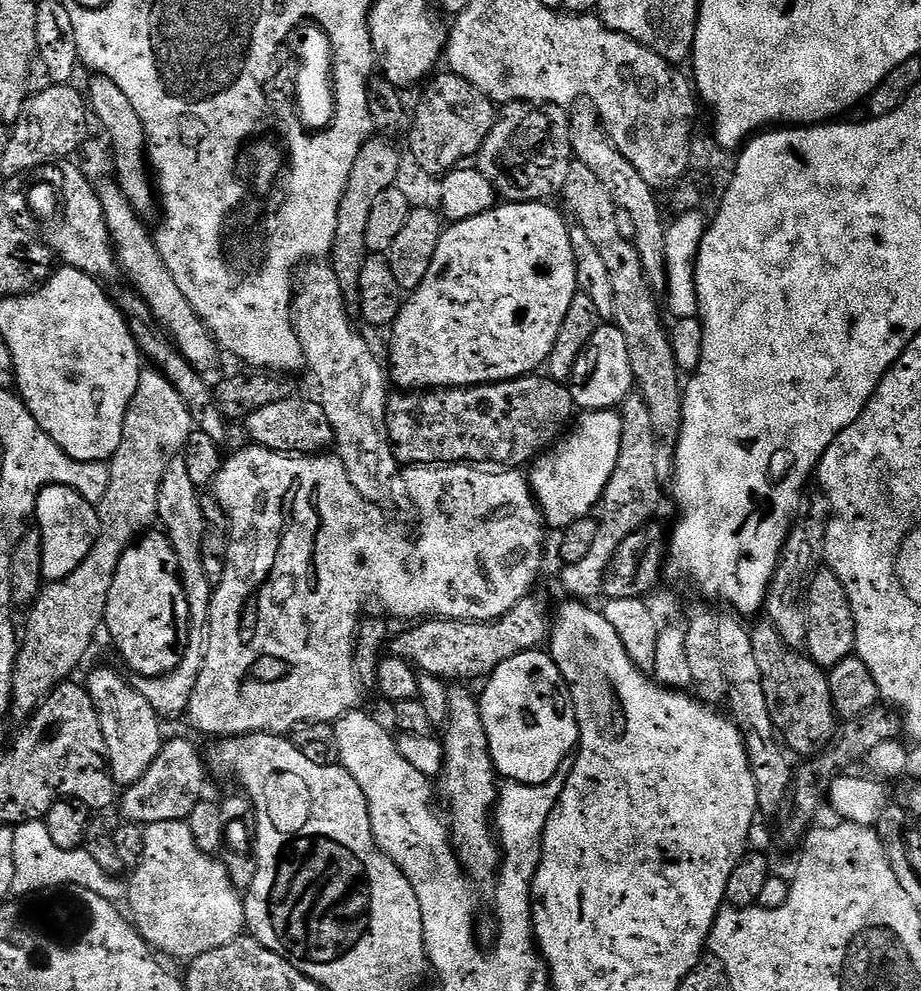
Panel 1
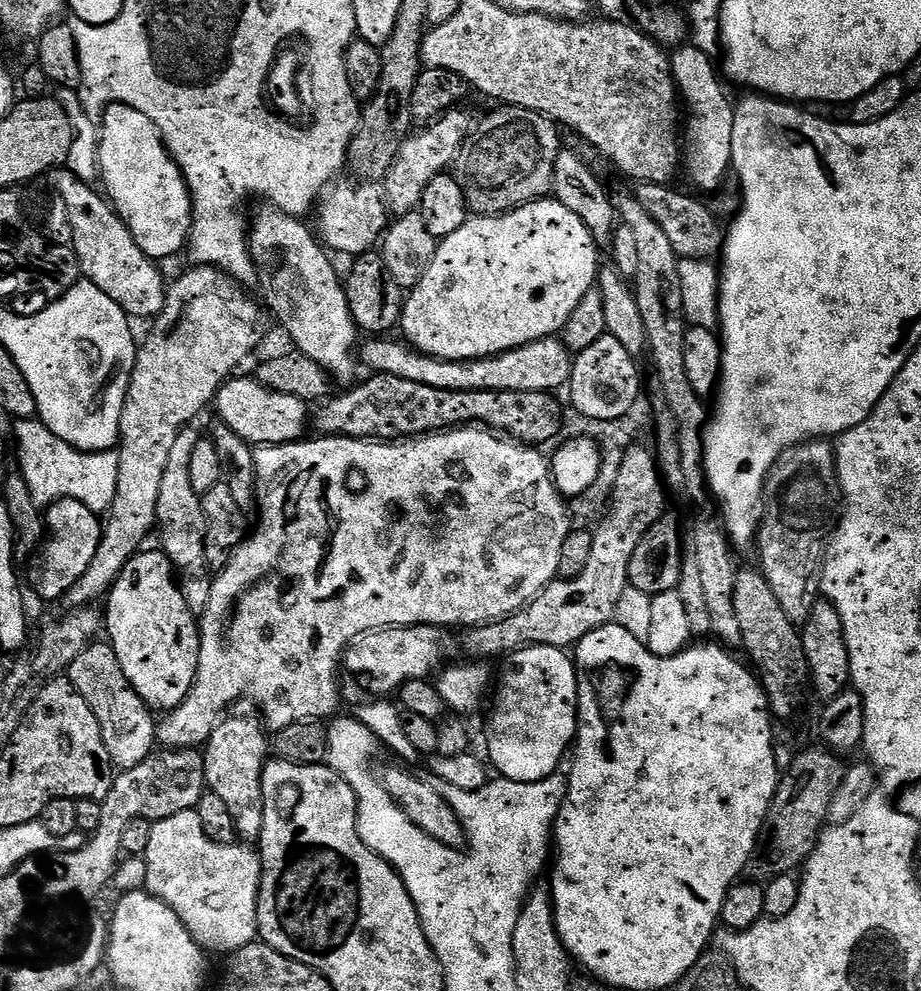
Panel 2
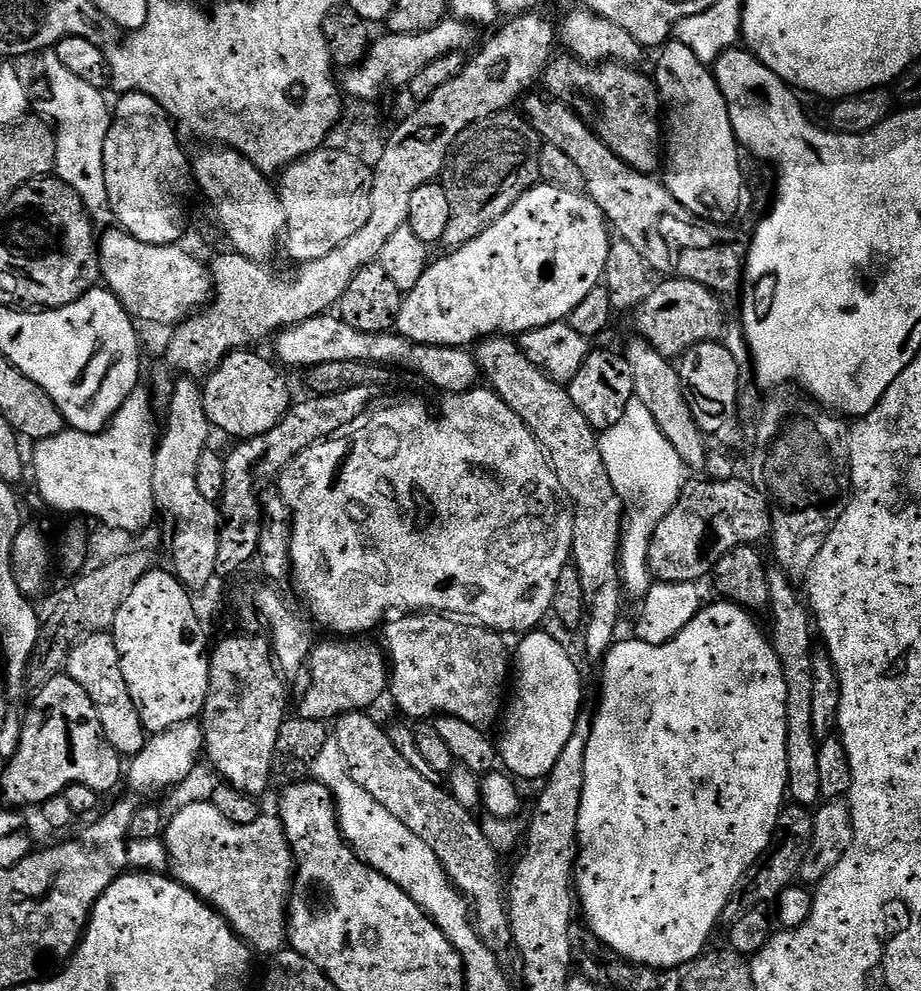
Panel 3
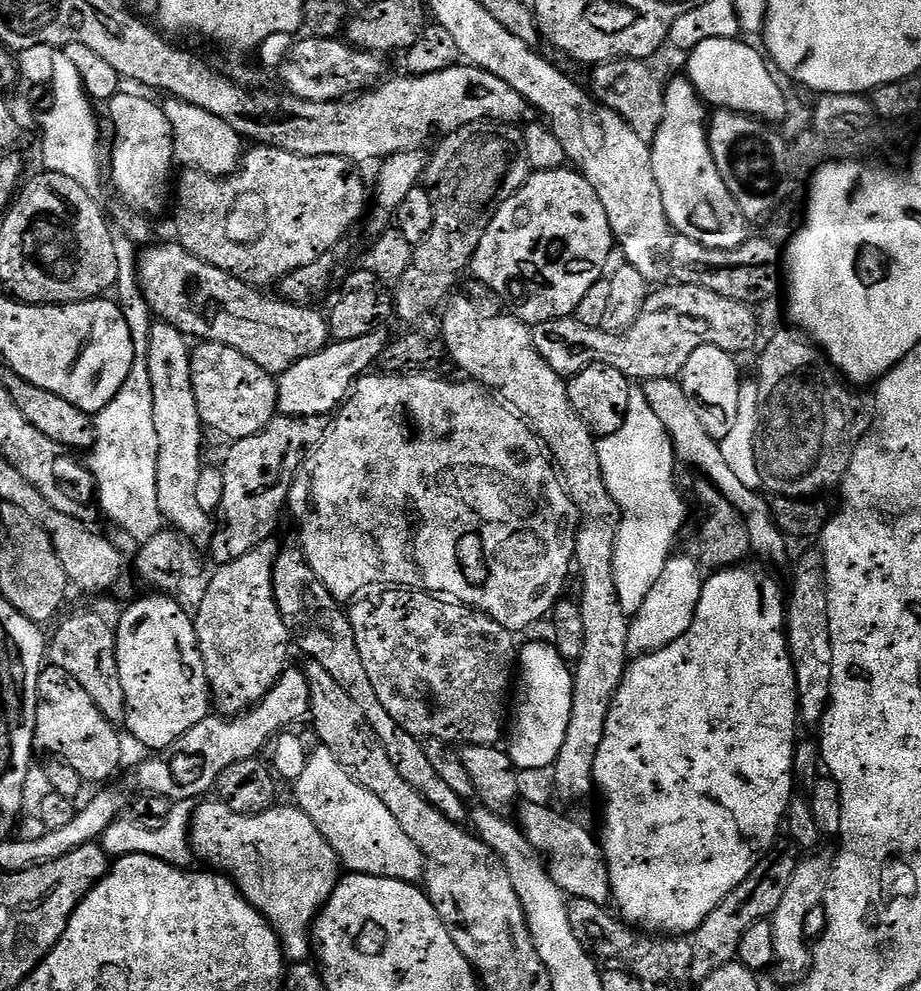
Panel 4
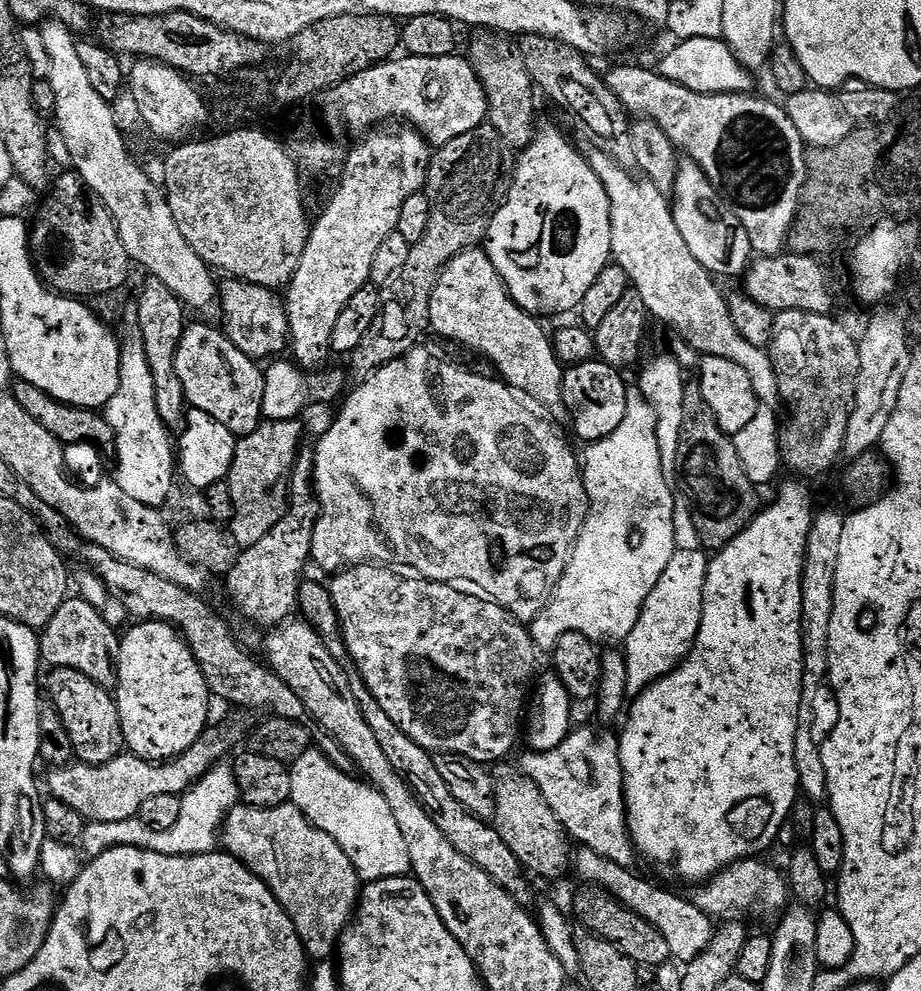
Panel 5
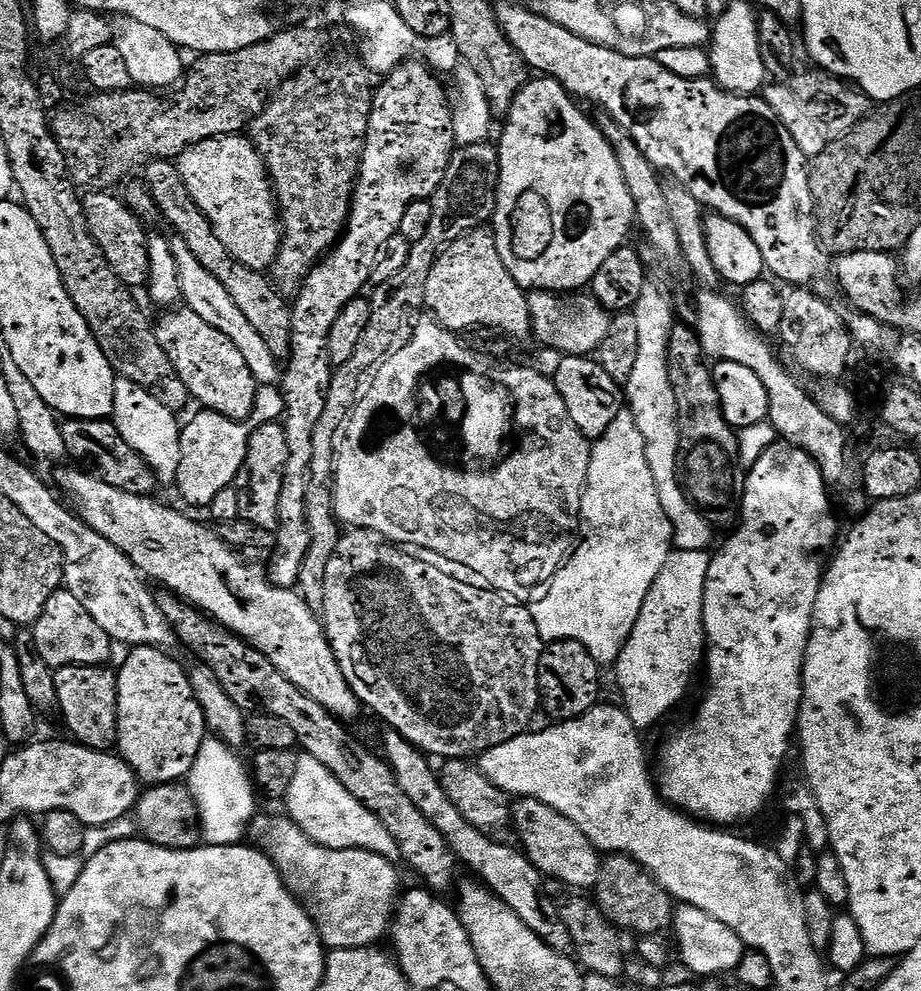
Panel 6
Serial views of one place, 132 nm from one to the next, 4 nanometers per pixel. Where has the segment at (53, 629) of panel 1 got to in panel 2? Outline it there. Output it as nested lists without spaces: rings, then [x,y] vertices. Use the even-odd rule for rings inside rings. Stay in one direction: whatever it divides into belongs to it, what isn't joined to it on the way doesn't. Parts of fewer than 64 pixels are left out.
[[[212,265],[189,267],[173,285],[167,287],[164,306],[154,318],[154,328],[145,344],[137,347],[134,370],[128,387],[128,397],[122,406],[120,419],[120,481],[114,502],[106,513],[103,536],[93,561],[88,565],[76,585],[66,595],[72,606],[88,606],[99,598],[107,597],[114,586],[118,574],[126,566],[130,557],[145,547],[144,539],[153,535],[156,523],[156,503],[158,490],[162,490],[162,474],[166,474],[166,461],[170,450],[183,428],[193,423],[192,419],[215,401],[221,386],[235,373],[233,372],[260,344],[266,332],[265,309],[247,293],[243,285],[237,283],[219,268]]]

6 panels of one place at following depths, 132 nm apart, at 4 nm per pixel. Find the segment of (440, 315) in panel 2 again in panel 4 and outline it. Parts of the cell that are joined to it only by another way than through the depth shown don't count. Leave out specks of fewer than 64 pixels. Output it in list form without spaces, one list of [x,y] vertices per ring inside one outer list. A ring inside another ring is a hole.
[[[567,167],[553,172],[533,171],[512,197],[492,212],[490,226],[482,234],[470,265],[470,272],[482,283],[496,287],[497,294],[512,307],[511,315],[529,326],[571,317],[586,290],[605,275],[608,255],[612,248],[614,252],[612,227],[595,188],[579,171],[568,171]],[[377,330],[362,334],[362,338],[329,343],[321,352],[294,362],[278,376],[276,389],[279,415],[328,416],[335,413],[348,399],[356,381],[371,369],[368,367],[373,367],[389,341],[389,334]]]

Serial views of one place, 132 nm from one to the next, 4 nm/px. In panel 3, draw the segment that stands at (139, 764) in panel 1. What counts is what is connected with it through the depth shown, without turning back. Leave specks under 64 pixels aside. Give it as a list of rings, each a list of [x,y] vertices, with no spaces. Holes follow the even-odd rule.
[[[111,631],[96,632],[77,642],[68,653],[66,675],[78,682],[78,686],[86,690],[90,702],[94,702],[94,710],[98,710],[98,722],[102,722],[106,742],[110,742],[110,746],[114,746],[121,757],[137,756],[143,750],[146,739],[144,723],[138,714],[138,706],[134,706],[134,698],[130,698],[126,678],[122,678],[122,662],[118,658],[118,646]]]

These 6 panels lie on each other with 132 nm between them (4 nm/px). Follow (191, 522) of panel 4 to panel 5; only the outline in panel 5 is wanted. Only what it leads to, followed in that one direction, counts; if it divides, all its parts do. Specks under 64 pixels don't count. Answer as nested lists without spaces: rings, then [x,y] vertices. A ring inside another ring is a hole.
[[[149,279],[147,283],[148,285],[141,290],[140,297],[137,298],[136,305],[134,305],[136,321],[142,334],[146,362],[154,380],[158,414],[166,425],[179,425],[186,415],[186,401],[182,384],[178,382],[178,376],[174,370],[174,358],[177,344],[186,327],[186,319],[184,320],[186,309],[184,303],[170,289],[162,287],[157,280]]]

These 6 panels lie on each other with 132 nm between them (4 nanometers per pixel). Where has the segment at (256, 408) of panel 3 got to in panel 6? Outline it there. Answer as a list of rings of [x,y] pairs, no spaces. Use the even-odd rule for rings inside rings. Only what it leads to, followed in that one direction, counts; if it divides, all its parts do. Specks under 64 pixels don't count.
[[[186,306],[177,307],[161,316],[164,317],[154,324],[156,337],[170,362],[174,362],[178,378],[186,382],[189,397],[195,403],[197,400],[207,411],[217,412],[231,420],[247,421],[254,410],[258,385],[238,346],[234,346],[234,342],[226,338],[222,330],[214,330],[210,322],[202,322],[202,318],[198,318],[198,314]]]

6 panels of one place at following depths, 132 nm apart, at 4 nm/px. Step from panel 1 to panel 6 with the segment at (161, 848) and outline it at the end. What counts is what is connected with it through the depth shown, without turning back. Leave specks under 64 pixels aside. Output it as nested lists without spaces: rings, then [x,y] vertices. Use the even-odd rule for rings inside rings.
[[[256,814],[246,836],[274,862],[282,882],[308,911],[325,949],[371,948],[389,935],[401,891],[393,861],[370,850],[338,850],[315,844],[287,814]]]

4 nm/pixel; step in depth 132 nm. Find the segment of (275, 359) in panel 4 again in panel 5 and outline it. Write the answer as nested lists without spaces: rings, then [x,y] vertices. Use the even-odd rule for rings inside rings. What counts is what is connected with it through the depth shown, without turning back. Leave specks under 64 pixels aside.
[[[231,278],[223,281],[218,292],[218,308],[224,311],[222,331],[228,341],[242,354],[251,356],[253,360],[263,361],[263,356],[276,358],[280,351],[289,347],[288,320],[284,314],[283,299],[273,289],[259,288],[257,284],[245,284],[242,280]]]

